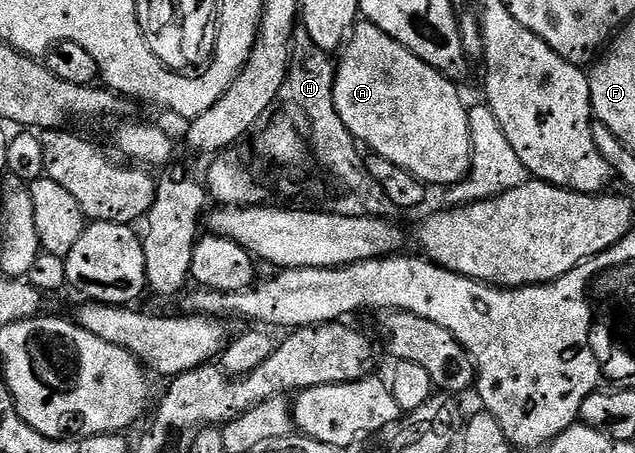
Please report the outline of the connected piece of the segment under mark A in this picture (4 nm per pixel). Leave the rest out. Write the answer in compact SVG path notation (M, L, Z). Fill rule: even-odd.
M363 19L356 24L347 44L338 54L333 103L337 103L337 115L341 115L341 123L349 127L360 146L368 145L371 153L389 159L389 163L397 163L397 167L405 167L405 171L421 179L428 187L450 187L462 181L471 169L469 109L466 104L463 106L459 88L450 77L429 67L429 63L397 43L397 39L385 35L381 27Z

